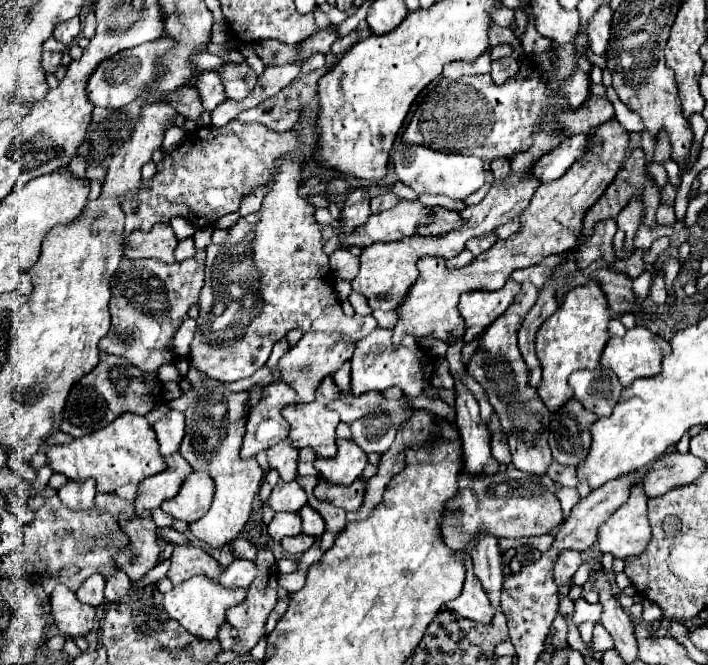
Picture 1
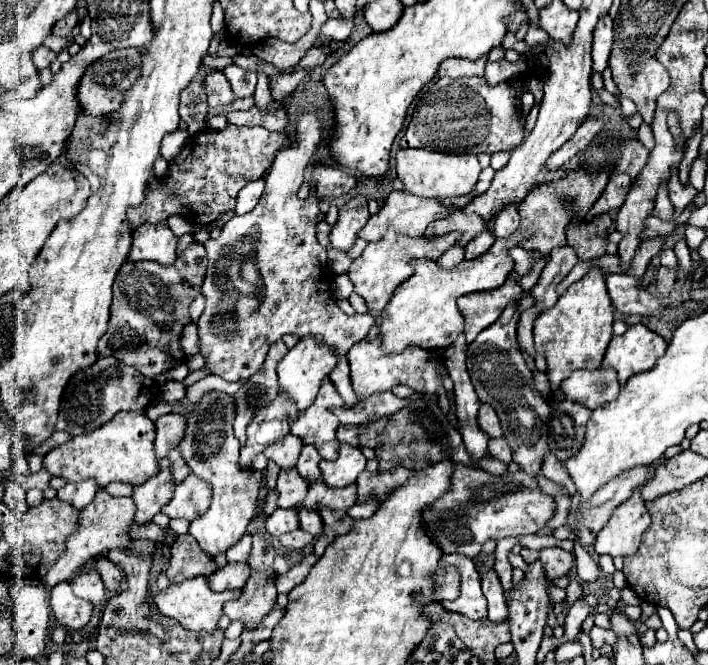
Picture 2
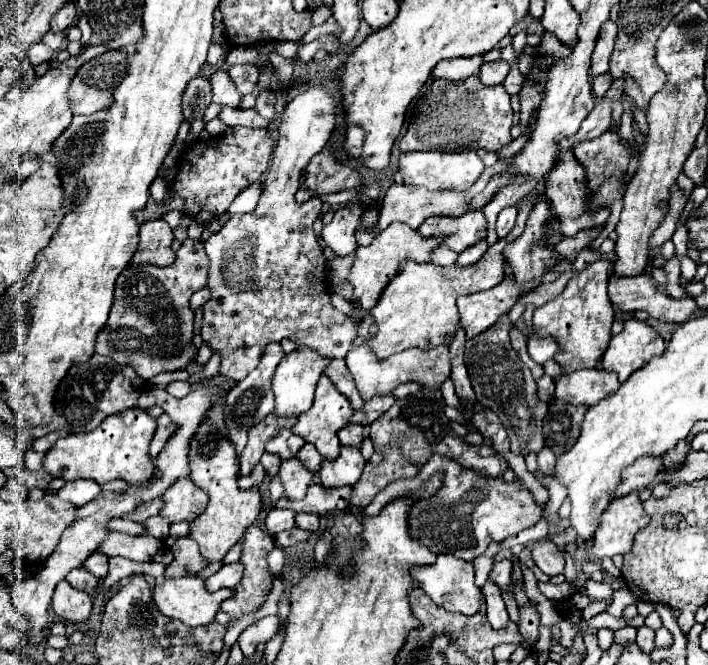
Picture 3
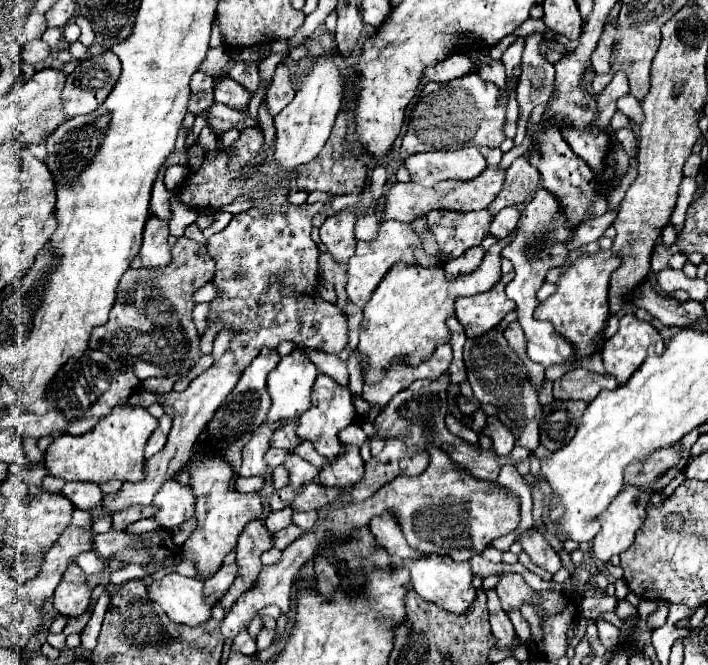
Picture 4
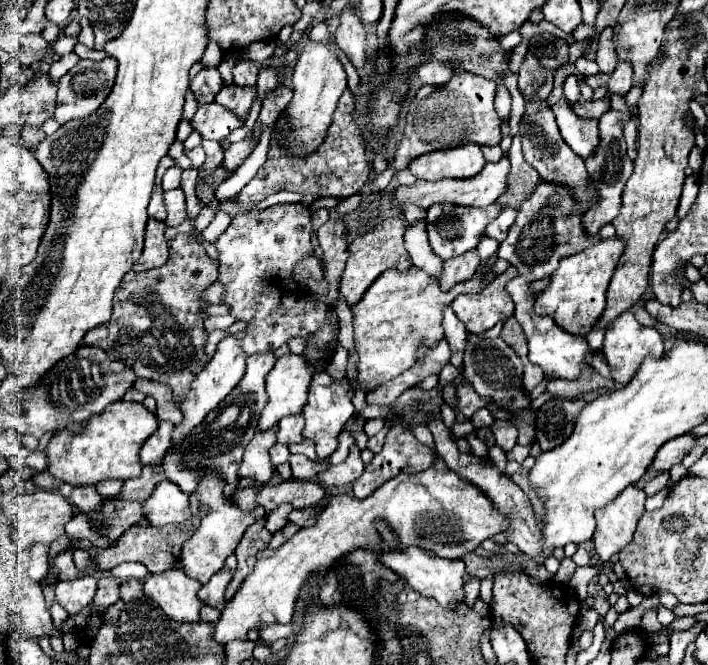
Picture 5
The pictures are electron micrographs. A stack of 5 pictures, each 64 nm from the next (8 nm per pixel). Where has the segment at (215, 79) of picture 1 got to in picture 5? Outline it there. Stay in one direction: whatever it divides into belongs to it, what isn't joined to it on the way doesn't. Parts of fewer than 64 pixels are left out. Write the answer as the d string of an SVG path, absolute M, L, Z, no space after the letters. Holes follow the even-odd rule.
M224 84L224 88L216 94L216 102L230 108L236 116L246 118L248 110L254 102L256 90L254 88L242 88L236 84Z

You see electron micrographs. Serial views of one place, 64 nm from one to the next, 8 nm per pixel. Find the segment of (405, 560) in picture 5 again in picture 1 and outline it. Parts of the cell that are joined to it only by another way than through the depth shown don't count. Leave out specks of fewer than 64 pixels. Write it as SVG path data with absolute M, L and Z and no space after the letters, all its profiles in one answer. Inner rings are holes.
M464 552L460 556L466 560L466 582L464 582L462 594L456 600L452 600L450 610L456 612L460 618L470 618L470 620L488 624L494 618L496 610L492 610L492 604L490 604L486 590L482 588L480 580L474 576L472 558Z

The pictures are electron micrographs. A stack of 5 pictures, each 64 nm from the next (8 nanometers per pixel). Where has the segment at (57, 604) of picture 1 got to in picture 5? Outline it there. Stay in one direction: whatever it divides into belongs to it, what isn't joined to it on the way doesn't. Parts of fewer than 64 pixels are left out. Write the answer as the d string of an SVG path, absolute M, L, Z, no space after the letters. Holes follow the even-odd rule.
M82 576L70 582L56 584L56 602L68 612L78 614L84 606L88 606L94 598L98 578L96 576Z

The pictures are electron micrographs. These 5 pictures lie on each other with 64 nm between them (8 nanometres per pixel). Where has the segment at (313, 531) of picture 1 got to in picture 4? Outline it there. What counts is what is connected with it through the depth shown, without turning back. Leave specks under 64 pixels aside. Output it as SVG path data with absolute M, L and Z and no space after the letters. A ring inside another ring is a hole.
M294 512L294 524L304 528L304 530L312 530L314 524L318 522L318 512Z

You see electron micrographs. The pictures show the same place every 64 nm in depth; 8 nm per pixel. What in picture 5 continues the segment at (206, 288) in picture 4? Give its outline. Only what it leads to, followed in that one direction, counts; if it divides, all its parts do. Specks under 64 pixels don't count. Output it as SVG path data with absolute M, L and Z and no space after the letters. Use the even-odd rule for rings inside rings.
M217 280L203 292L202 299L211 305L221 304L224 292L224 285Z

